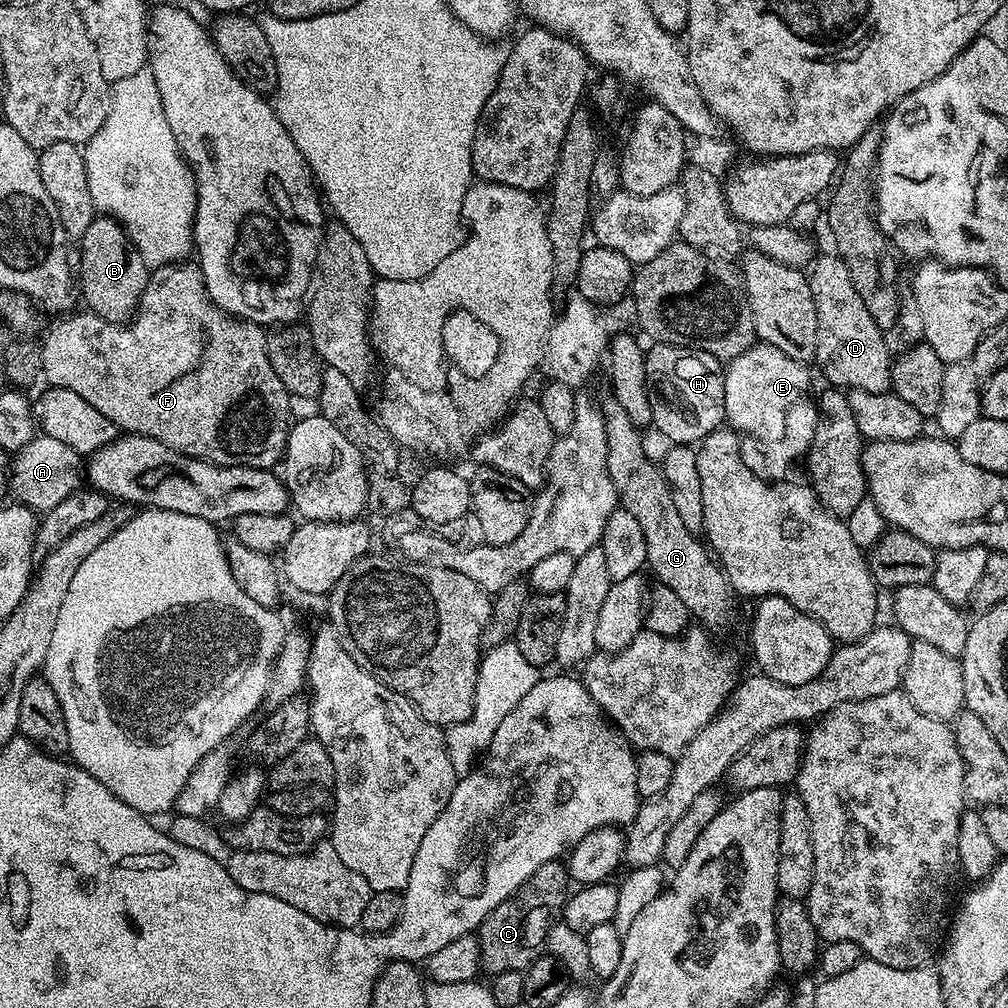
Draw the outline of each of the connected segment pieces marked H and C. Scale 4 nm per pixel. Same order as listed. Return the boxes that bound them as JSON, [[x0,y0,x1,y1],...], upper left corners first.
[[644,344,725,446],[478,860,570,977]]

